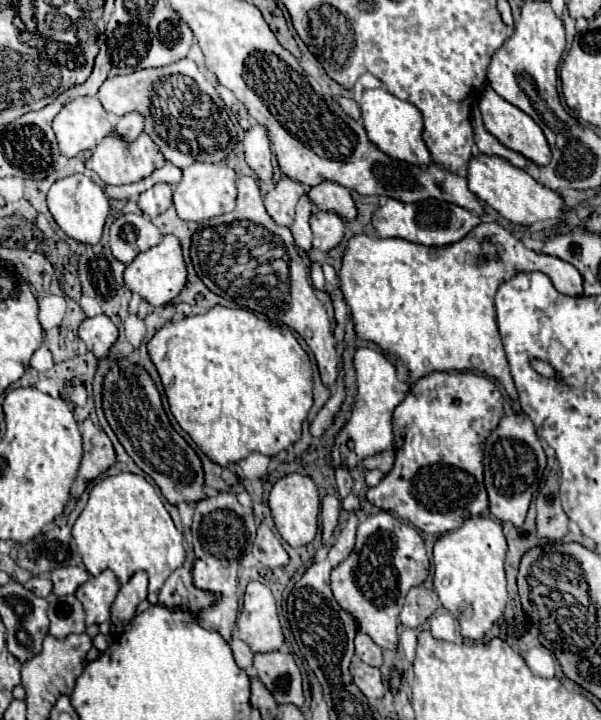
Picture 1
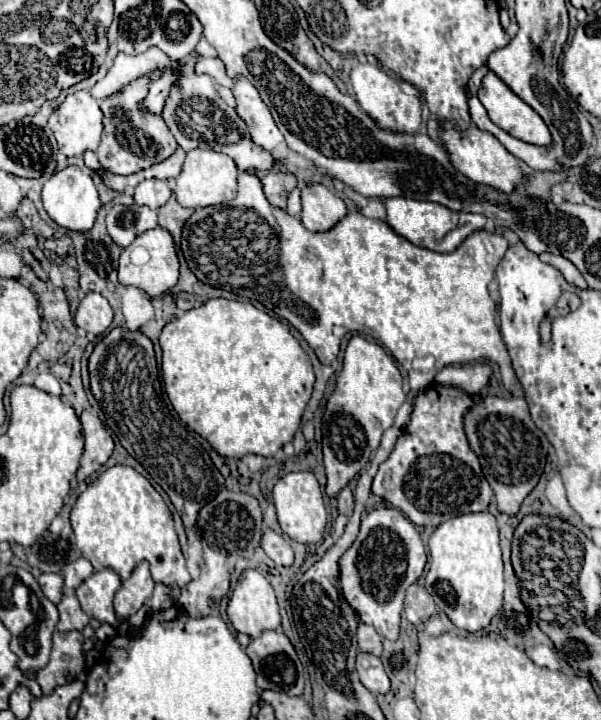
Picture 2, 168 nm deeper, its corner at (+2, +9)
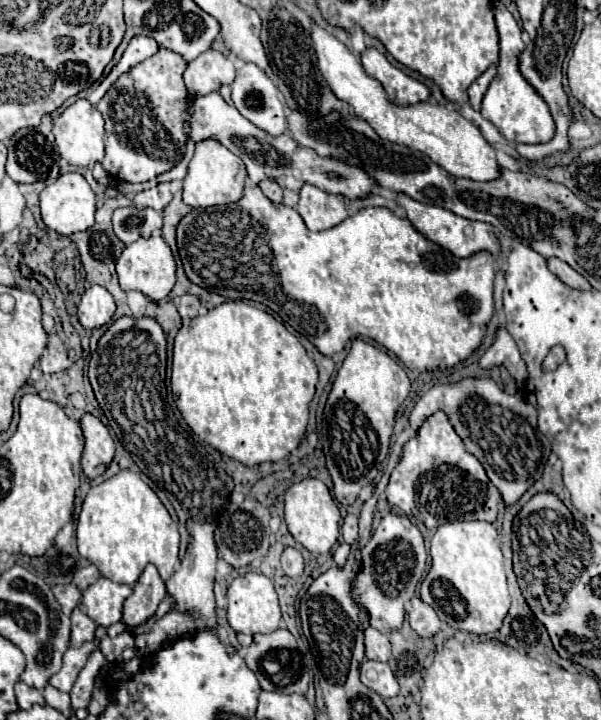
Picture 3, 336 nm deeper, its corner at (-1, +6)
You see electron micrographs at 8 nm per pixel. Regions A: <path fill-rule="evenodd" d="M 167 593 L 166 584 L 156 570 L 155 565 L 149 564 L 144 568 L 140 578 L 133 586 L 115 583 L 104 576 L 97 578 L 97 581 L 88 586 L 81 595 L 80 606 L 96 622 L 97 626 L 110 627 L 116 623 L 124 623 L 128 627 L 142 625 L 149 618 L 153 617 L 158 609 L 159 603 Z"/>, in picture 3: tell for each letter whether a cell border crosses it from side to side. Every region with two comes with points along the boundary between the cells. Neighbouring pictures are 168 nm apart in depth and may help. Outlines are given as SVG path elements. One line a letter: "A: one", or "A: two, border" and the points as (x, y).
A: two, border (133, 586), (131, 592), (122, 603), (121, 621)

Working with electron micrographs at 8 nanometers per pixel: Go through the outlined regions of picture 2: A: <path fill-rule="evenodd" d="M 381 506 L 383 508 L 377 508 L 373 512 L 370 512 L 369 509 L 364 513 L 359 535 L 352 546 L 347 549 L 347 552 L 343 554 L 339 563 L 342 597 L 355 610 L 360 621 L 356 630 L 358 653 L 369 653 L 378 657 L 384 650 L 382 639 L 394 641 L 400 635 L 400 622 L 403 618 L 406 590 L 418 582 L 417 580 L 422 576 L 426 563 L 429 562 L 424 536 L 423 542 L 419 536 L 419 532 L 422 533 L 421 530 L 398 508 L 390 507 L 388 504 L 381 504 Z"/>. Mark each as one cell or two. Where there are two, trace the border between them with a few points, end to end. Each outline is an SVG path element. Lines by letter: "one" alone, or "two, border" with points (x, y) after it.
A: two, border (360, 623), (368, 623), (382, 638)

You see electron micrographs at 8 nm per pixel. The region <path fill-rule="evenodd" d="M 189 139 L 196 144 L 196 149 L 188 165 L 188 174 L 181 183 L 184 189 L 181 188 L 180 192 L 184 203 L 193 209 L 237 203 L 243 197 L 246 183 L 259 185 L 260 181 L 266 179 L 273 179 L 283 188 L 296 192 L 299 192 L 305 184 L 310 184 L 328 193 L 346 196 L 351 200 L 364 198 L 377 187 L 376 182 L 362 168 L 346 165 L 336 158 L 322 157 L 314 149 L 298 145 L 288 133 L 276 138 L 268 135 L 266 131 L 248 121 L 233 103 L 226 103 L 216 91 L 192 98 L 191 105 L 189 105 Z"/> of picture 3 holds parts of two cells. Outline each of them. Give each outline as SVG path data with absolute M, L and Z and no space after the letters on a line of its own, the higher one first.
M219 92L193 97L189 105L189 139L195 144L203 140L217 140L226 149L242 159L248 174L248 183L273 179L283 188L299 192L305 184L314 185L328 193L346 196L351 200L364 198L376 188L376 182L362 168L346 165L336 158L318 155L314 149L301 147L288 133L274 137L248 121L221 97Z
M203 140L195 147L194 157L188 165L188 174L181 183L181 186L184 185L184 189L180 189L184 203L193 209L237 203L243 197L243 189L248 183L248 174L242 159L217 140Z

